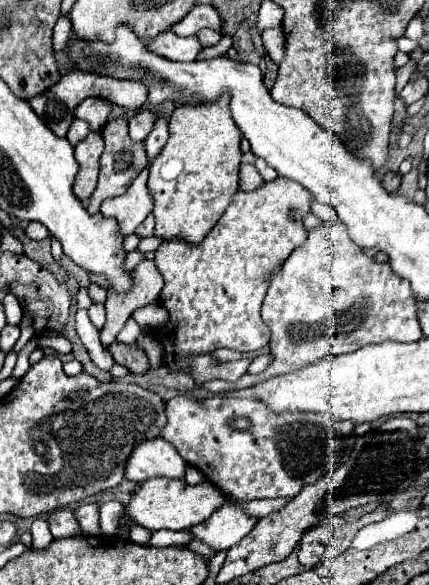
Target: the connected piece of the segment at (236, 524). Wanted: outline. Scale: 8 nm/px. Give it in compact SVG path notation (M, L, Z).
M230 503L226 507L220 507L208 521L194 525L190 529L190 535L192 539L204 541L216 551L226 551L228 547L236 545L246 535L246 531L254 527L256 521L258 519L244 515L236 503Z

